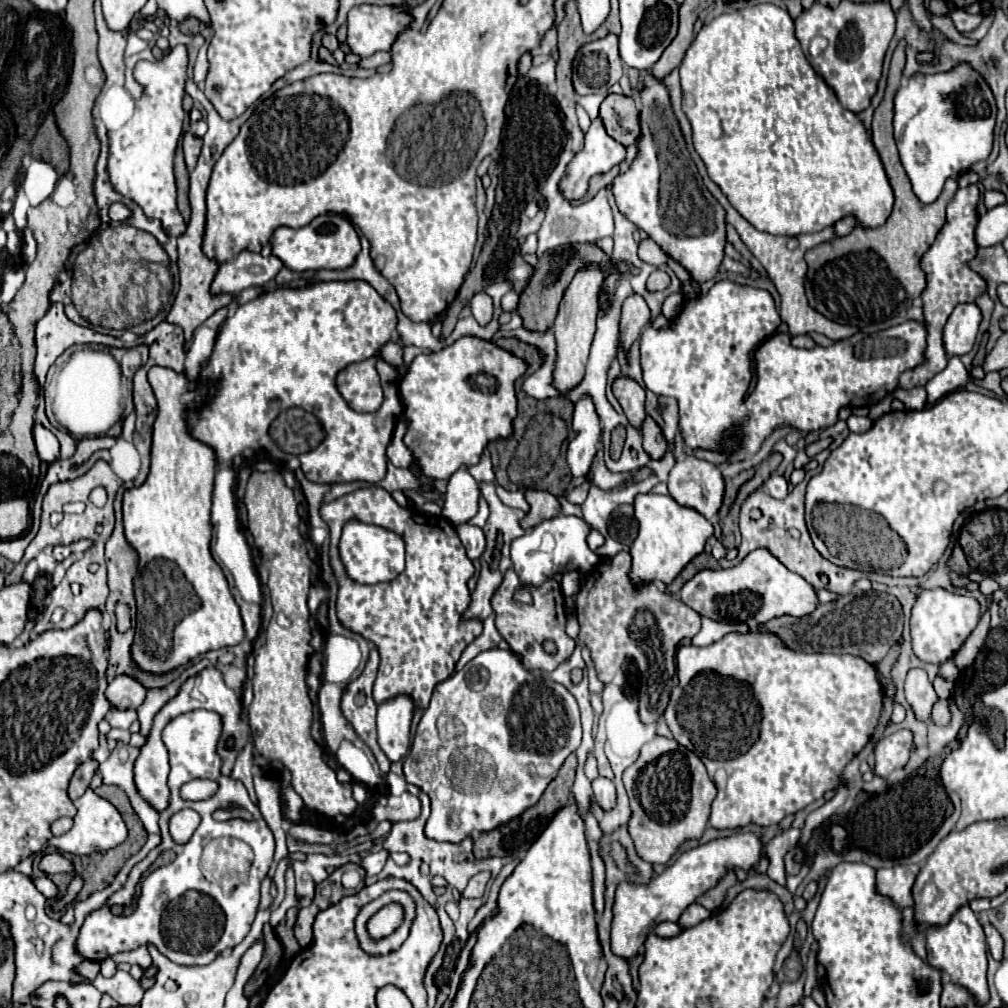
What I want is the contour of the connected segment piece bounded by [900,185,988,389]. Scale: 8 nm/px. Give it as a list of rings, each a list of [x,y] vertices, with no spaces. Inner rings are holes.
[[[968,185],[966,189],[958,189],[952,201],[948,203],[946,209],[946,225],[940,229],[934,245],[924,253],[920,267],[926,273],[926,289],[922,291],[922,303],[924,303],[924,325],[928,333],[928,345],[924,351],[924,363],[912,369],[906,369],[900,375],[900,387],[910,389],[918,385],[926,385],[936,373],[940,373],[940,339],[942,339],[942,329],[954,311],[956,305],[960,303],[974,303],[974,299],[982,293],[988,291],[986,279],[972,271],[966,263],[976,257],[976,241],[974,241],[974,229],[978,223],[978,187]]]

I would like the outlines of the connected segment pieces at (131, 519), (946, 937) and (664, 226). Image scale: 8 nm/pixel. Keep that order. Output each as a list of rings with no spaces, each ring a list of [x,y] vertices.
[[[152,367],[148,371],[148,381],[154,389],[158,401],[158,419],[154,423],[152,439],[152,465],[148,479],[142,487],[124,491],[124,535],[128,543],[138,553],[138,573],[134,577],[134,597],[136,597],[136,633],[132,643],[132,661],[152,675],[164,675],[176,667],[212,651],[230,645],[238,645],[244,639],[244,625],[240,609],[230,593],[226,575],[222,567],[214,561],[210,553],[212,525],[210,525],[210,505],[212,505],[212,485],[216,475],[216,455],[204,443],[198,443],[188,433],[186,409],[198,407],[210,393],[210,385],[198,385],[166,367]]]
[[[964,905],[960,907],[946,925],[928,925],[926,929],[926,949],[928,949],[928,963],[934,967],[942,967],[946,975],[950,975],[952,983],[958,983],[972,991],[978,1003],[988,1001],[988,983],[986,983],[986,935],[982,925],[976,919],[976,913]]]
[[[650,73],[646,75],[642,89],[640,119],[642,143],[638,143],[638,157],[632,167],[612,183],[616,205],[620,213],[644,229],[666,255],[682,263],[694,281],[710,281],[724,257],[724,209],[710,191],[706,191],[696,165],[686,151],[686,143],[670,107],[668,89],[664,83],[654,83]]]

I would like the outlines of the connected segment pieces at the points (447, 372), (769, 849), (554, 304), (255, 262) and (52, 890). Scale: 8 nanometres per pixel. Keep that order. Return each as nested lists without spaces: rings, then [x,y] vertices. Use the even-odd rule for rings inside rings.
[[[462,337],[462,339],[458,339],[454,345],[450,345],[450,347],[444,347],[438,352],[431,352],[428,355],[418,355],[418,357],[414,357],[414,361],[408,365],[408,369],[406,369],[406,373],[402,375],[402,379],[400,379],[400,385],[398,385],[398,389],[400,389],[400,397],[402,397],[402,405],[404,405],[404,415],[406,415],[406,419],[408,419],[408,431],[406,431],[406,435],[404,435],[404,443],[406,443],[406,447],[410,449],[410,453],[414,455],[414,461],[416,461],[416,465],[418,465],[418,469],[426,475],[426,477],[432,477],[432,479],[450,479],[450,475],[458,469],[458,467],[462,467],[462,465],[476,465],[478,463],[478,459],[480,459],[480,455],[482,455],[482,451],[486,449],[486,445],[490,443],[490,439],[498,439],[498,437],[506,437],[506,435],[510,435],[510,427],[512,427],[512,421],[514,421],[514,415],[516,415],[516,395],[514,395],[514,381],[522,375],[526,371],[526,363],[522,361],[522,359],[518,359],[516,355],[512,355],[512,353],[508,353],[508,351],[504,351],[504,349],[500,349],[500,347],[496,347],[492,341],[480,341],[480,339],[476,339],[476,337]],[[478,375],[490,375],[490,377],[494,377],[492,379],[492,383],[488,385],[488,389],[484,389],[486,385],[482,385],[480,381],[476,381],[476,377]]]
[[[790,827],[765,845],[765,854],[769,859],[766,874],[781,886],[786,884],[784,855],[798,843],[800,835],[800,829]]]
[[[570,245],[570,247],[558,247],[554,251],[546,251],[546,255],[542,255],[538,259],[538,265],[534,269],[534,275],[530,279],[530,283],[526,285],[526,289],[520,295],[520,305],[518,305],[518,315],[522,317],[522,325],[528,331],[548,331],[554,325],[556,313],[558,313],[558,305],[564,297],[564,291],[568,289],[572,277],[584,267],[584,265],[600,265],[604,277],[606,273],[618,271],[618,273],[630,273],[634,267],[630,263],[614,263],[600,247],[596,245]]]
[[[242,251],[236,259],[222,263],[218,275],[212,283],[212,293],[240,293],[252,285],[270,283],[278,271],[282,269],[282,261],[270,257],[262,257],[260,253]]]
[[[40,877],[40,879],[34,879],[36,887],[42,887],[42,895],[48,897],[48,899],[58,899],[58,887],[48,879],[48,877]]]

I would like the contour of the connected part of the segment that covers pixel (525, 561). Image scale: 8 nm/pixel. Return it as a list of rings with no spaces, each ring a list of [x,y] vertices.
[[[556,515],[552,519],[546,519],[538,523],[534,529],[526,531],[526,535],[518,537],[510,545],[510,559],[512,569],[516,571],[520,579],[520,587],[514,593],[514,599],[520,603],[532,603],[532,587],[540,587],[548,579],[552,579],[556,573],[568,573],[568,571],[582,571],[588,573],[600,557],[588,547],[586,537],[592,531],[592,527],[576,515]]]

